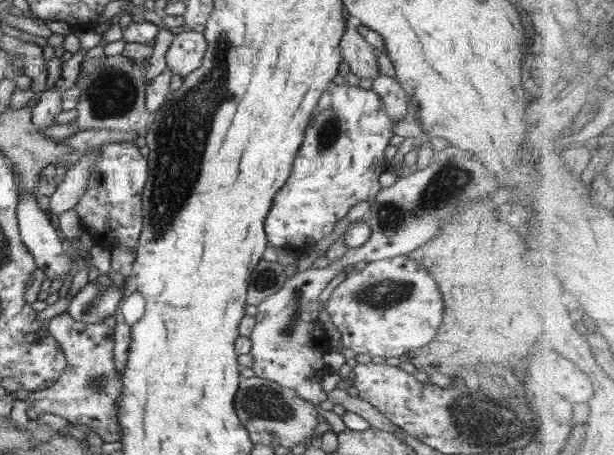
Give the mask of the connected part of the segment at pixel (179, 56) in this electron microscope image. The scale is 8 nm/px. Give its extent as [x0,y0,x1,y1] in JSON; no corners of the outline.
[166,32,207,79]

